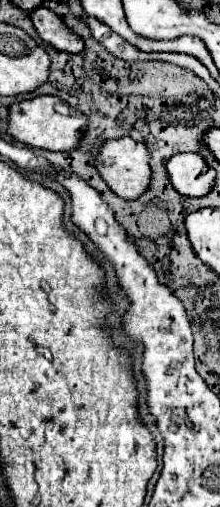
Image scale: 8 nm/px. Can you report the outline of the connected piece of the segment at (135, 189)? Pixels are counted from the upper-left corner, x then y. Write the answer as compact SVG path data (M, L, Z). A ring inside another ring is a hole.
M131 137L105 141L97 169L111 191L123 199L141 197L151 183L151 155L145 143Z

